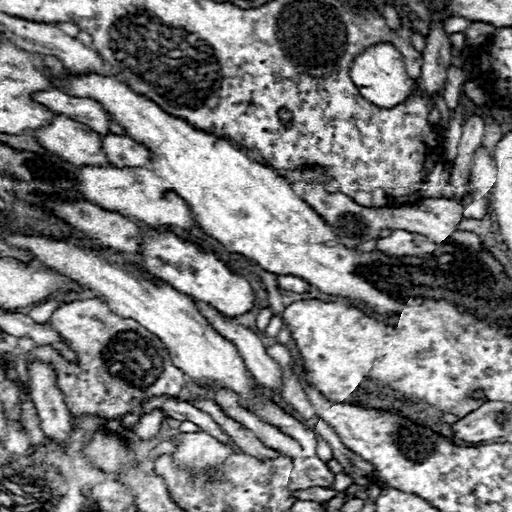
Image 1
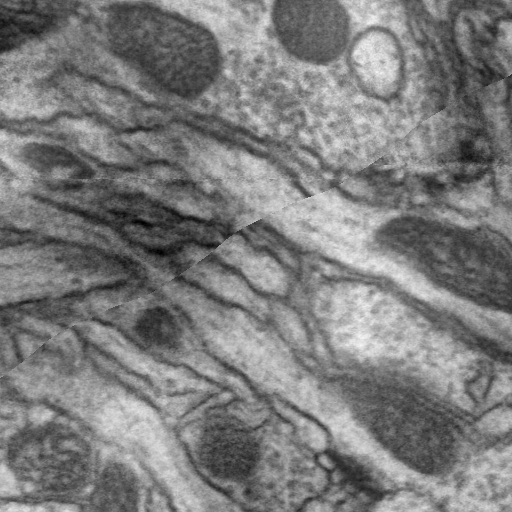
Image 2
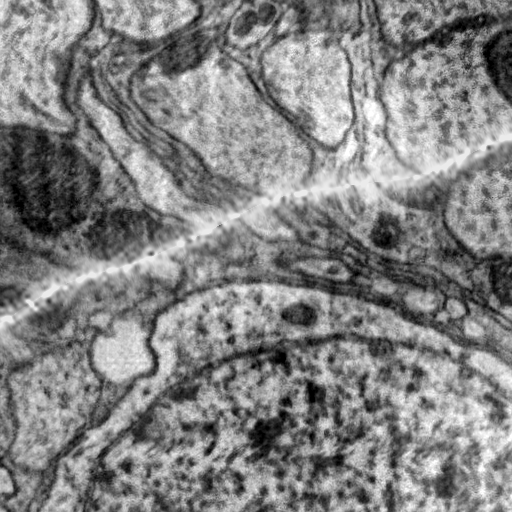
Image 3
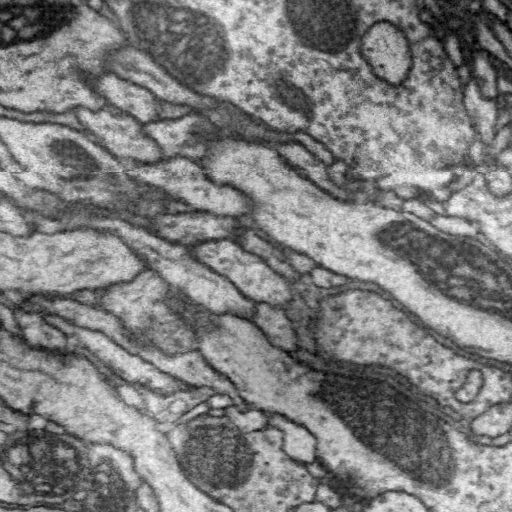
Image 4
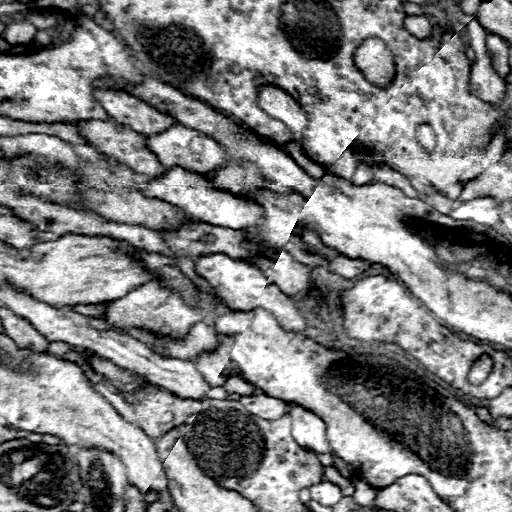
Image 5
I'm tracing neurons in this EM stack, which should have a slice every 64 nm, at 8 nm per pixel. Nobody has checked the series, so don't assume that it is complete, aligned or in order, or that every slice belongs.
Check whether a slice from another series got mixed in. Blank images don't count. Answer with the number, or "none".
3

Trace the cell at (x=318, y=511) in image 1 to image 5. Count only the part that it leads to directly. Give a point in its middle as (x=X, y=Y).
(x=329, y=495)

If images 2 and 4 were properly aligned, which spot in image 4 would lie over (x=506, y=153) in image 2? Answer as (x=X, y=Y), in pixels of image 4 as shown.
(x=495, y=160)

